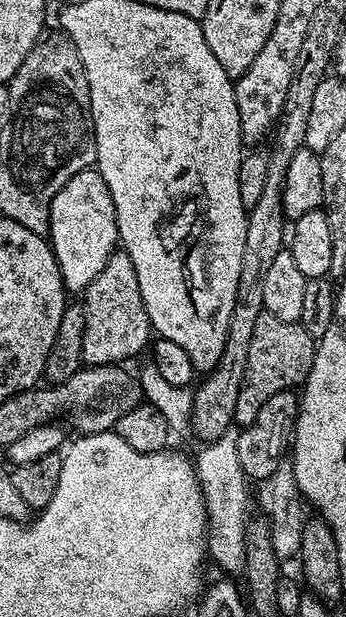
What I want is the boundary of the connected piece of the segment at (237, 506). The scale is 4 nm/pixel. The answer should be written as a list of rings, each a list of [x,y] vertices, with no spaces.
[[[231,426],[226,429],[222,436],[217,439],[209,441],[198,454],[195,455],[194,465],[195,472],[198,478],[198,485],[201,487],[201,492],[205,498],[206,510],[206,525],[207,525],[207,555],[209,559],[223,571],[226,576],[241,575],[244,566],[244,534],[246,533],[246,522],[249,519],[248,504],[248,478],[243,473],[240,465],[239,454],[236,446],[238,445],[239,429]]]

